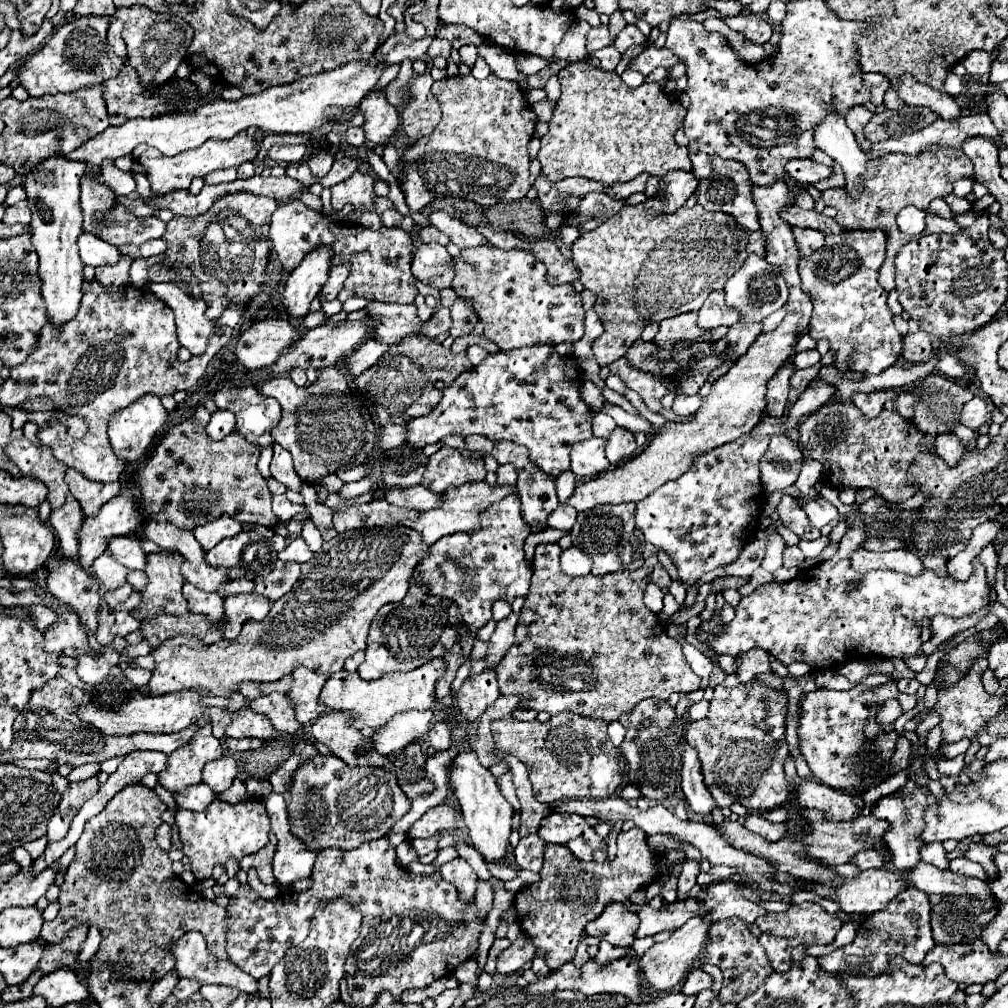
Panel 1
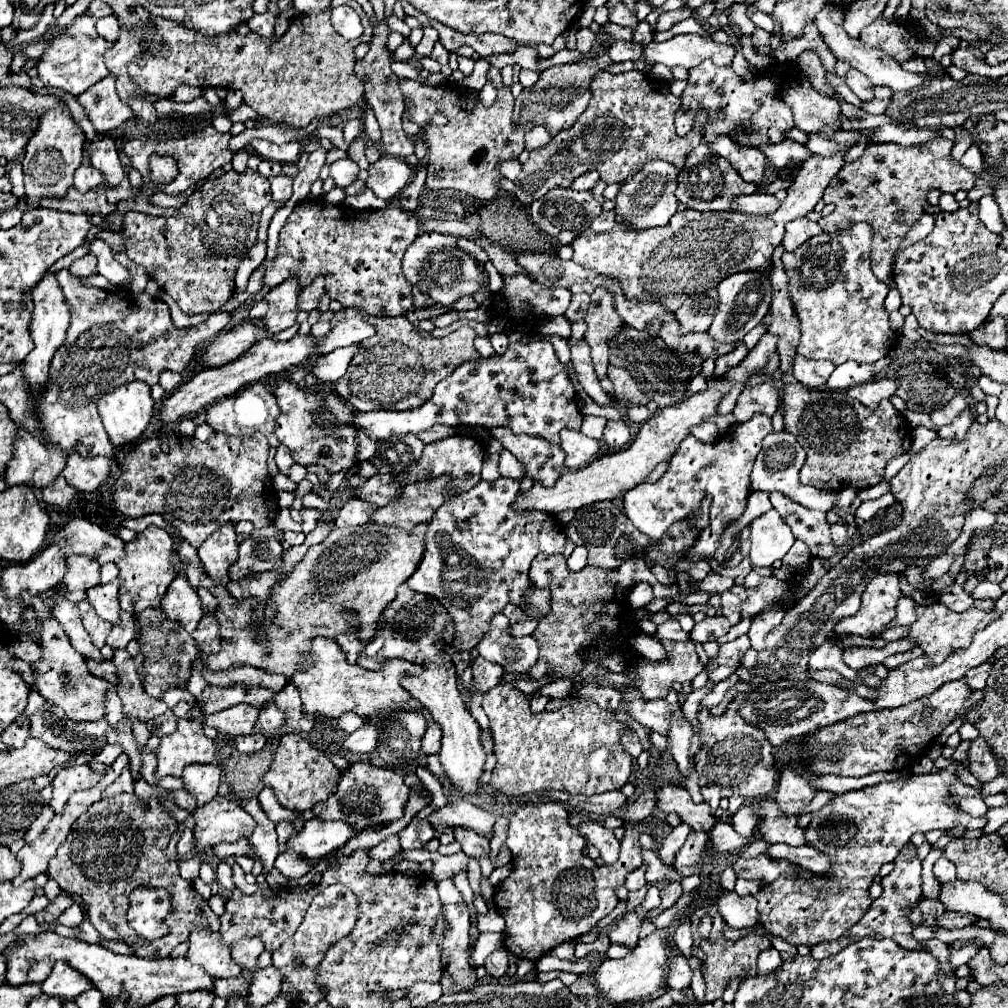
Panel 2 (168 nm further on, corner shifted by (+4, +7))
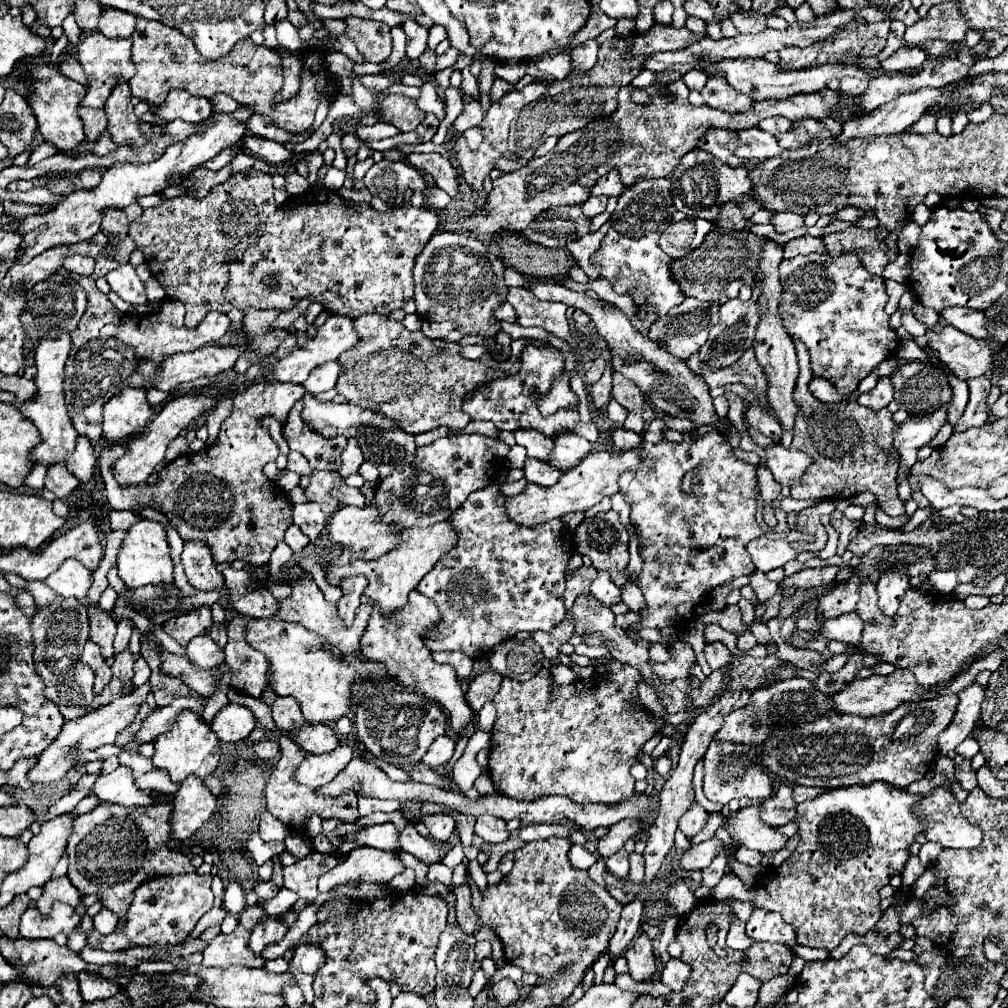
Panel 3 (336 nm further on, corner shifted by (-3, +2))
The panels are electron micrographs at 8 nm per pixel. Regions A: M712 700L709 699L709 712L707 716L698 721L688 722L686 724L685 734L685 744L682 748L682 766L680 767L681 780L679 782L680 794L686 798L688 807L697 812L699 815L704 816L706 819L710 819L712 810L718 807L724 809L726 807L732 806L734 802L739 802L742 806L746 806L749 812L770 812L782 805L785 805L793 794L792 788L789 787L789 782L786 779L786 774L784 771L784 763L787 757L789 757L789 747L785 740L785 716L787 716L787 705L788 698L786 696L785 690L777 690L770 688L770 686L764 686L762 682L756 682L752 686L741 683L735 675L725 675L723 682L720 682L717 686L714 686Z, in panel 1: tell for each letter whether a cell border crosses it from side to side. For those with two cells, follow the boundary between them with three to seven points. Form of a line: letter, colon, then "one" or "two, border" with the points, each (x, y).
A: two, border (686, 743), (697, 752), (704, 785), (713, 797), (716, 806)

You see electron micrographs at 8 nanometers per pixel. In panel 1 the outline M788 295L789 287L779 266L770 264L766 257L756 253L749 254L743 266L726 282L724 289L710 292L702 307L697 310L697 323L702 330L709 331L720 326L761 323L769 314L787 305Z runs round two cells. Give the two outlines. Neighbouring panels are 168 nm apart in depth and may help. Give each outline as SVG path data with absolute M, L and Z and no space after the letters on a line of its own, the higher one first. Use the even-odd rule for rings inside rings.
M756 253L749 254L743 266L737 270L724 285L725 302L739 312L739 324L761 323L780 307L787 305L789 287L781 274L779 266L766 261L766 257Z
M724 289L713 290L697 310L697 323L702 330L712 331L720 326L739 324L739 312L725 302Z

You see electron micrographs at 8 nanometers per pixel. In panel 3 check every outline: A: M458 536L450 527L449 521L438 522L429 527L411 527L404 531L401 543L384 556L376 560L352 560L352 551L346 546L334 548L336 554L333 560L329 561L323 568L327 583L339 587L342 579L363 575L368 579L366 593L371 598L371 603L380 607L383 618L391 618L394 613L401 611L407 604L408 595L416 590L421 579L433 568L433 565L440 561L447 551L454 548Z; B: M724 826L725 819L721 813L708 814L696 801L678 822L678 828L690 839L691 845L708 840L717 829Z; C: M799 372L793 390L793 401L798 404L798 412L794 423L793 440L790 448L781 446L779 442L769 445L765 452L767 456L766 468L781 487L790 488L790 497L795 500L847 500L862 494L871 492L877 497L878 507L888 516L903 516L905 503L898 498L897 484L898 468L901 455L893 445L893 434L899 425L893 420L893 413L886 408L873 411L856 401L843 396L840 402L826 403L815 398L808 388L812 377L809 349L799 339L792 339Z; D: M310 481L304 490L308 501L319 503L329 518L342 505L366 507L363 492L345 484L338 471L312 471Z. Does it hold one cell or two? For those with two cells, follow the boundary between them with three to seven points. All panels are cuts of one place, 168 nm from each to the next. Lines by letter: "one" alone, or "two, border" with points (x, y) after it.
A: one
B: two, border (710, 814), (706, 818), (704, 826), (690, 839)
C: two, border (789, 448), (801, 450), (811, 460), (811, 463), (804, 470), (800, 479), (790, 488)
D: two, border (343, 480), (331, 492), (339, 505)

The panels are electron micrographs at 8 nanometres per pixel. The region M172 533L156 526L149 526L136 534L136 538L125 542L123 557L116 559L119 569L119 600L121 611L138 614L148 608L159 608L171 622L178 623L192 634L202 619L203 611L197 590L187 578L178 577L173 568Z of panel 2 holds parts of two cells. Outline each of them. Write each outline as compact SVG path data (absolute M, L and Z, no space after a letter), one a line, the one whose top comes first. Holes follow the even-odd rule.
M149 526L145 531L136 534L136 538L125 542L123 557L116 559L119 569L119 600L121 611L138 614L148 608L160 608L166 590L177 576L173 568L172 533L156 526Z
M176 576L162 598L160 608L167 619L178 623L187 633L192 634L202 619L203 611L197 590L187 578Z

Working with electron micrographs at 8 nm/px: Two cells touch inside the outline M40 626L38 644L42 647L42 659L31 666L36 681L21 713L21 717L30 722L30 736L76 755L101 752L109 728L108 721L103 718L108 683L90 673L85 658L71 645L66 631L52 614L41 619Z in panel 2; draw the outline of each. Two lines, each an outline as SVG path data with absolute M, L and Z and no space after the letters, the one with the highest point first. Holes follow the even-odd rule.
M52 614L41 619L40 626L38 644L42 647L42 659L31 666L36 675L33 688L45 701L63 710L67 718L75 722L99 721L104 717L103 701L108 683L90 673L85 658L71 645L66 631Z
M33 687L29 692L27 705L21 713L21 717L25 717L30 722L31 737L41 739L44 743L54 748L73 752L76 755L79 753L92 754L94 751L101 752L106 743L106 732L109 728L106 719L102 718L99 721L93 722L75 722L67 718L67 716L63 714L63 710L59 710L59 707L45 701L45 699L37 693L37 689Z

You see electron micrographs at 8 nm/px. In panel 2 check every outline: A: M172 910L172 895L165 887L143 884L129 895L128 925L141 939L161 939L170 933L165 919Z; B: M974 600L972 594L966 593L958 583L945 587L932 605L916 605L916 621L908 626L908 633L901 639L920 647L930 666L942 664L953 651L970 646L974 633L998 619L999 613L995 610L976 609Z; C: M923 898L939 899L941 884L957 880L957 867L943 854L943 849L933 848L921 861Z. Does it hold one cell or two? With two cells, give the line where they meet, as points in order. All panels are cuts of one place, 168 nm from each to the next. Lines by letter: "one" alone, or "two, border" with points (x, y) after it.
A: one
B: two, border (938, 600), (956, 611), (966, 610), (973, 606)
C: two, border (943, 855), (935, 861), (932, 867), (933, 876), (939, 885)

